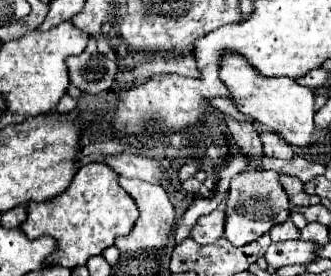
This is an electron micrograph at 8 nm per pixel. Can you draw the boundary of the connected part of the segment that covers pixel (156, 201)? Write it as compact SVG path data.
M119 178L119 180L121 180L121 186L133 196L133 200L137 202L137 208L141 212L139 222L135 222L131 234L115 240L115 246L119 248L119 252L139 252L139 250L161 250L161 248L165 248L167 240L171 236L171 230L175 226L175 208L171 204L167 192L163 190L163 186L147 184L143 180L129 180L129 178Z

